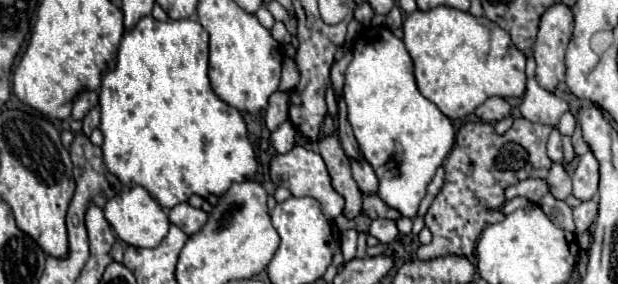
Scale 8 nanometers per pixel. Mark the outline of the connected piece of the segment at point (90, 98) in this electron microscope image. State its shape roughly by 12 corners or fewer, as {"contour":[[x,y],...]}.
{"contour":[[82,92],[74,100],[72,118],[82,120],[98,106],[96,92]]}

